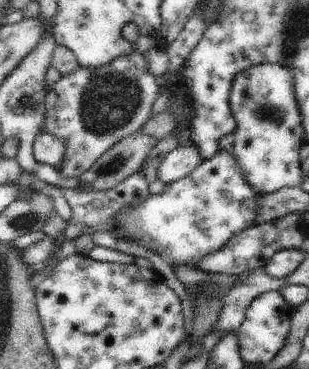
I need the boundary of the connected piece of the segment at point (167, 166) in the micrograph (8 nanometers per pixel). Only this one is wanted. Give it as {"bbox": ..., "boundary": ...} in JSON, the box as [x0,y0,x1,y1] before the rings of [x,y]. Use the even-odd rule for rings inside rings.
{"bbox":[157,145,203,187],"boundary":[[[178,145],[161,161],[157,171],[158,178],[168,187],[175,181],[190,175],[191,171],[194,171],[203,161],[196,146],[182,147]]]}

